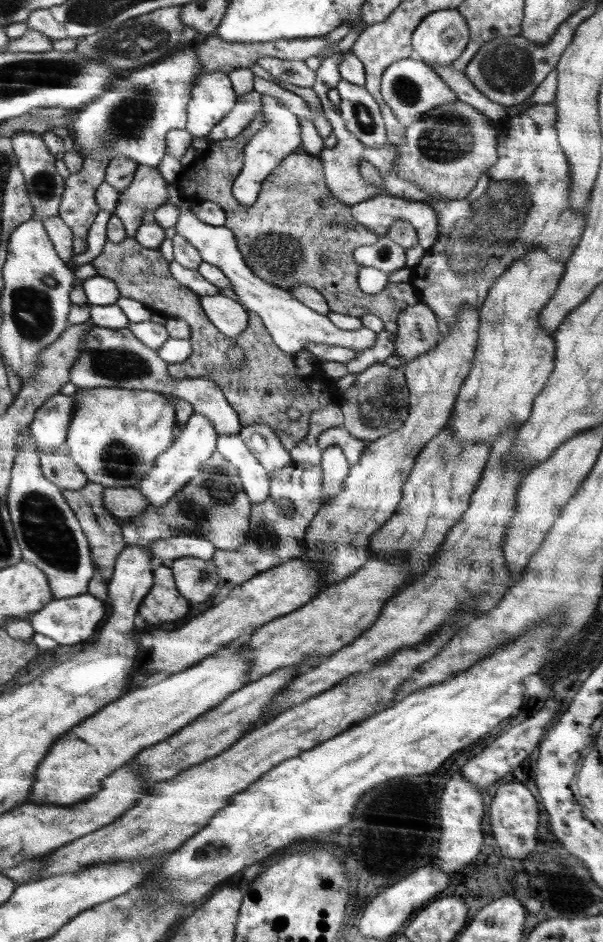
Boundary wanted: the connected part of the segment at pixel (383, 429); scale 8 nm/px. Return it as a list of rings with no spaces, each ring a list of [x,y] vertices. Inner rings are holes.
[[[383,362],[373,364],[356,375],[353,385],[342,396],[342,427],[366,443],[398,430],[409,415],[409,390],[404,366],[390,368]]]

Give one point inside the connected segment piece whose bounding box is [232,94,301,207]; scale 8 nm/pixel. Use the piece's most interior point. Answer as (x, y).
(280, 135)

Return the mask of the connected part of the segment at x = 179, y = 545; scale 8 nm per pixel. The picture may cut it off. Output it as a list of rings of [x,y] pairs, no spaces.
[[[177,534],[172,538],[154,541],[146,548],[152,558],[173,560],[184,557],[196,557],[204,560],[213,558],[217,548],[207,538],[194,534]]]

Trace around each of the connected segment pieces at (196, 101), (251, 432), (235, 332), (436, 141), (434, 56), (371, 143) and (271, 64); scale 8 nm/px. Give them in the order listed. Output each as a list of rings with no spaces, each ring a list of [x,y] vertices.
[[[205,72],[195,82],[187,104],[185,129],[194,139],[205,137],[226,116],[237,98],[227,73]]]
[[[251,425],[242,428],[239,435],[269,474],[293,463],[291,454],[282,446],[280,439],[270,427]]]
[[[222,293],[199,299],[202,310],[222,336],[236,338],[248,322],[247,308]]]
[[[456,99],[454,102],[437,106],[428,111],[414,124],[405,127],[404,139],[396,145],[396,163],[394,172],[405,181],[413,182],[419,186],[430,198],[434,200],[462,200],[476,186],[477,180],[486,174],[496,163],[497,136],[500,128],[487,119],[479,110],[470,104]]]
[[[442,9],[428,14],[412,33],[413,55],[428,65],[453,63],[469,41],[466,19],[456,9]]]
[[[341,78],[335,89],[341,100],[338,111],[351,135],[368,148],[388,144],[383,114],[366,87]]]
[[[276,57],[257,58],[259,64],[274,76],[294,86],[312,87],[315,81],[315,70],[310,70],[303,60],[282,60]]]

